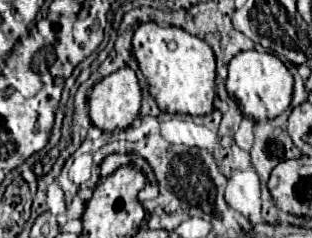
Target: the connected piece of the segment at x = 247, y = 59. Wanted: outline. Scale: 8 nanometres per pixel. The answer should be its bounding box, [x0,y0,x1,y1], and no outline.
[226,49,292,119]

